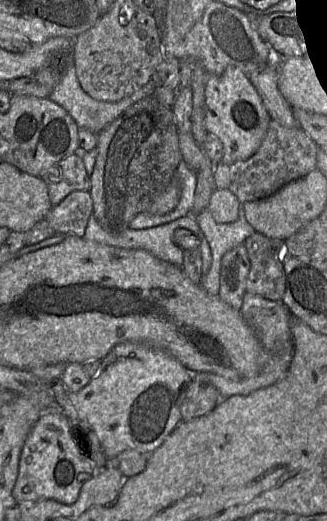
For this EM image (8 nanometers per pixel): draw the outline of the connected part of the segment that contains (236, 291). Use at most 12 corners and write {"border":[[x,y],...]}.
{"border":[[244,243],[222,257],[217,295],[238,310],[250,260]]}

